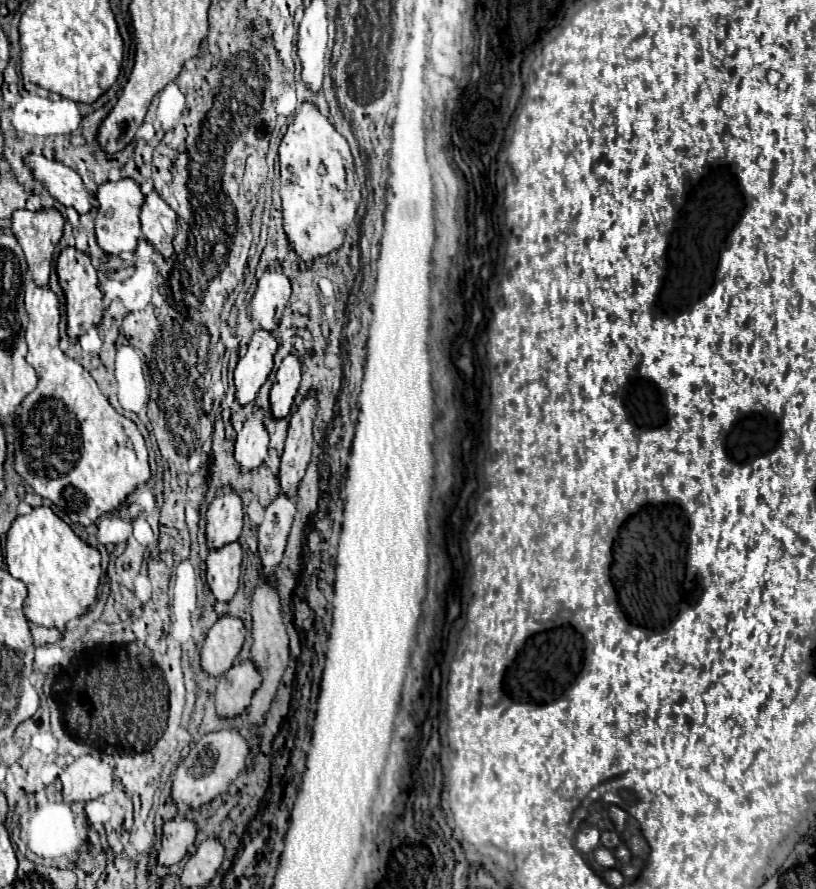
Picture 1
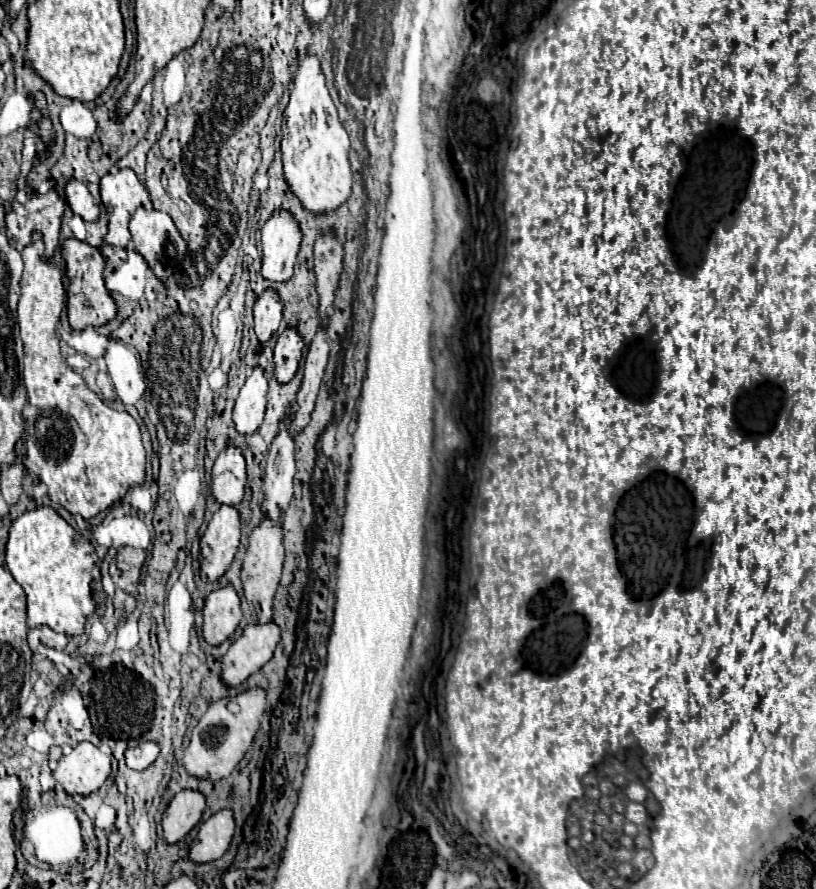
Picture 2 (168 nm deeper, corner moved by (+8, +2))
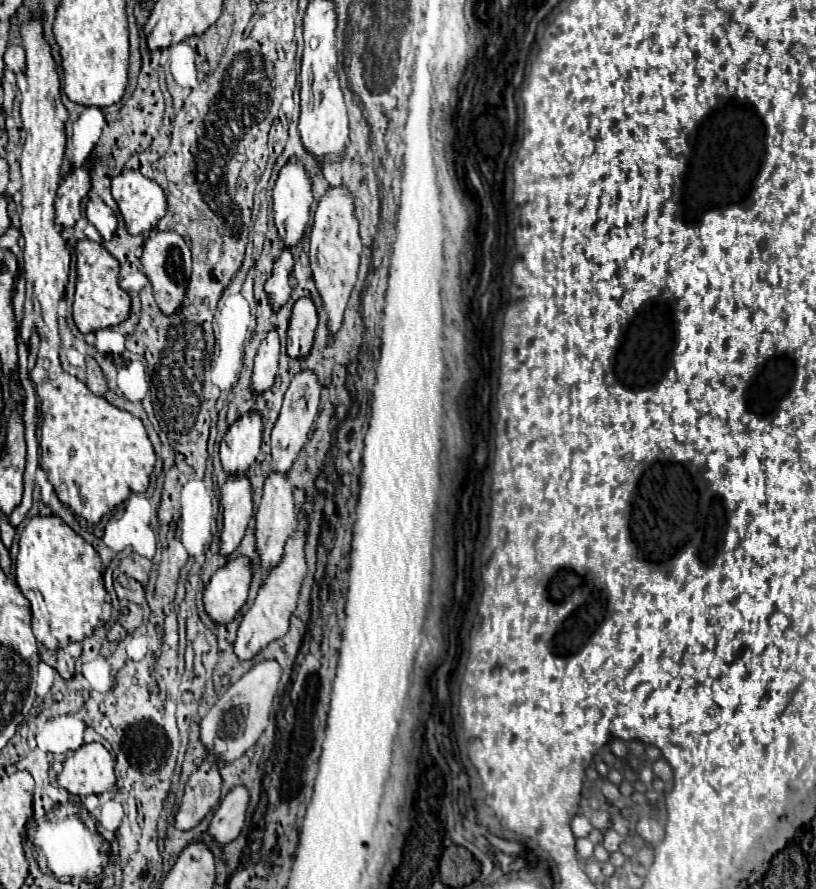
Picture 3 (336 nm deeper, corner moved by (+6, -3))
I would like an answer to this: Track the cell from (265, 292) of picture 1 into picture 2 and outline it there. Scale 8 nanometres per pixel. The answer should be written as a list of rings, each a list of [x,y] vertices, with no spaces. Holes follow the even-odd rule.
[[[276,208],[262,226],[262,276],[274,282],[288,280],[292,276],[300,242],[302,232],[294,216],[284,208]]]

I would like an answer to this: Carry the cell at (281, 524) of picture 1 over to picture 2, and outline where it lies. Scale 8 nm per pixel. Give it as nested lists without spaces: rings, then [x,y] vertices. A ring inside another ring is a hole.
[[[284,416],[276,430],[276,436],[268,450],[266,460],[266,478],[264,478],[264,492],[266,500],[262,504],[262,516],[266,518],[280,518],[286,512],[292,500],[292,480],[294,480],[294,448],[296,440],[290,430],[292,420]]]

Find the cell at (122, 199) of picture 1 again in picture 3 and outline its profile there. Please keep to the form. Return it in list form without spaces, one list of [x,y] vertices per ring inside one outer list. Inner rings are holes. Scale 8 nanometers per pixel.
[[[122,171],[120,175],[116,175],[112,179],[112,197],[118,203],[122,219],[126,223],[126,231],[130,235],[142,235],[144,231],[154,229],[158,219],[166,213],[166,199],[162,187],[146,179],[140,171]]]

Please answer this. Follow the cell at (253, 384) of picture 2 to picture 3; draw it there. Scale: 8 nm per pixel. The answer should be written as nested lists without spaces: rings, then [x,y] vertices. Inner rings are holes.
[[[272,331],[260,343],[258,353],[256,353],[254,373],[252,373],[252,391],[256,395],[272,389],[274,377],[278,371],[278,353],[280,353],[280,341],[278,341],[276,331]]]

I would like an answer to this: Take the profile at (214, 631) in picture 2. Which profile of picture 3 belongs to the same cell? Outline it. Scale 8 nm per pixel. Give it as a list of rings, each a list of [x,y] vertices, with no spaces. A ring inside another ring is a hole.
[[[246,557],[228,561],[226,567],[218,569],[204,589],[204,609],[216,625],[234,621],[248,597],[250,587],[250,565]]]

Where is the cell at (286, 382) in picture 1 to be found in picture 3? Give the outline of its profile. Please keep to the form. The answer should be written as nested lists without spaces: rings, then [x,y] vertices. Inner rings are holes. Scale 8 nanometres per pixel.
[[[306,297],[298,299],[292,309],[290,327],[288,327],[288,339],[286,339],[288,357],[304,359],[310,353],[316,325],[318,325],[318,315],[314,303]]]

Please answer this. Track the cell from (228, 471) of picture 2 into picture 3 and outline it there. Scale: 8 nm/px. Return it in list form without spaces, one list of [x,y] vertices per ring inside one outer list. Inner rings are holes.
[[[248,413],[230,425],[220,443],[220,461],[228,477],[244,477],[256,461],[262,443],[260,415]]]

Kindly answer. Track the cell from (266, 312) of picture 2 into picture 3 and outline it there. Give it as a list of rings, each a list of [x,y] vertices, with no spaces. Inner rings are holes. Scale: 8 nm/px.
[[[282,251],[280,257],[276,259],[274,263],[274,273],[272,277],[266,281],[264,285],[264,291],[270,299],[270,305],[274,311],[278,311],[280,307],[284,307],[290,299],[290,271],[294,267],[294,259],[292,259],[292,253],[290,251]]]

